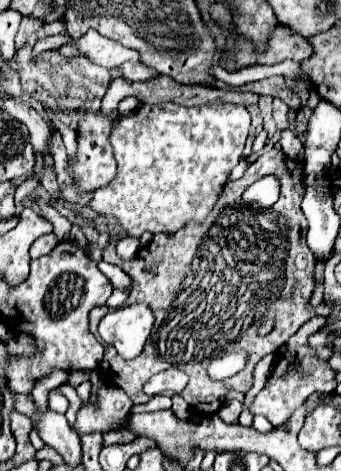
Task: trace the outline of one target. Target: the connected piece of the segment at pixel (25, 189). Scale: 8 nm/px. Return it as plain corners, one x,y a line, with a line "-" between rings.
32,174
32,176
28,176
18,188
16,188
16,204
20,204
24,198
28,198
32,192
34,192
34,188
38,186
38,178
36,178
36,174

